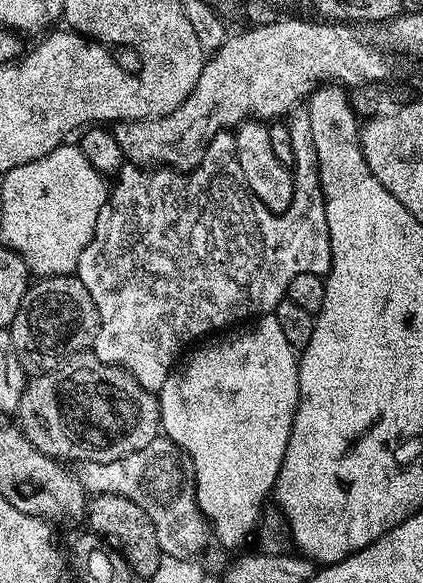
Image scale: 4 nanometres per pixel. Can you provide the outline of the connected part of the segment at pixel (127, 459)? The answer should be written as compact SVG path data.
M160 437L149 441L149 445L145 445L145 449L137 449L117 461L84 462L80 467L83 468L78 468L78 477L83 482L83 487L91 495L104 495L105 493L124 495L129 497L129 501L137 501L137 505L141 505L141 509L145 509L145 513L149 513L149 521L153 521L153 525L157 529L157 541L161 541L164 555L194 559L202 556L201 553L206 549L207 542L212 542L213 532L210 522L204 517L203 510L200 509L195 496L195 476L183 452L171 439Z

